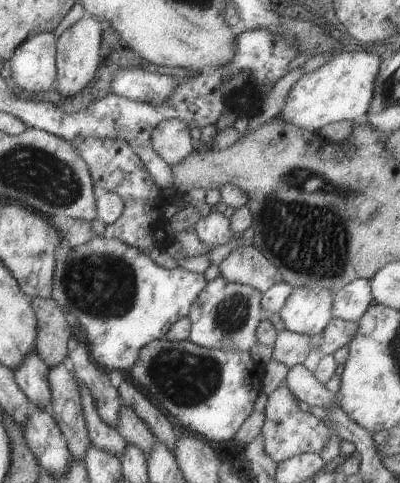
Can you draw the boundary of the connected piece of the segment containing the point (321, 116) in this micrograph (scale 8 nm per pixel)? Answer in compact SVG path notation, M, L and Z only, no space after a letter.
M342 49L322 67L304 73L295 81L283 102L280 119L311 133L318 133L330 123L362 120L373 101L374 83L381 61L381 57L374 53Z

